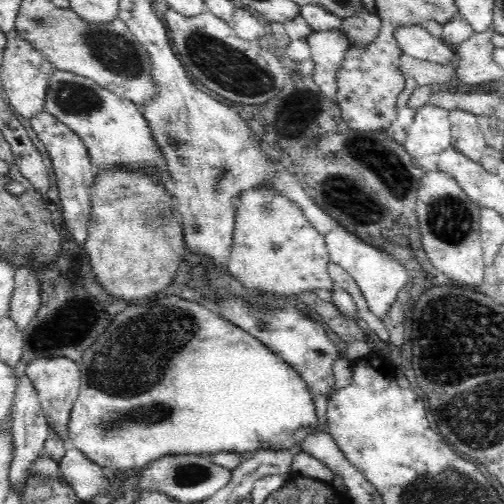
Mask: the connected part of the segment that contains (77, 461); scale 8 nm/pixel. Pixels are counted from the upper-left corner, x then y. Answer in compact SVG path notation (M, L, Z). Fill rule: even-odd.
M69 446L69 450L65 451L64 457L60 459L59 465L63 474L63 480L76 491L78 498L85 503L92 502L94 496L98 496L102 490L106 490L106 488L110 486L105 474L105 472L110 471L110 469L100 467L100 465L97 465L96 462L86 458L80 450L77 450L72 446Z

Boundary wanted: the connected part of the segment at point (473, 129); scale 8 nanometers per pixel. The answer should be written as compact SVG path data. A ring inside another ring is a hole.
M452 108L449 111L449 119L451 122L451 146L479 162L486 150L487 142L482 134L478 117L463 108Z

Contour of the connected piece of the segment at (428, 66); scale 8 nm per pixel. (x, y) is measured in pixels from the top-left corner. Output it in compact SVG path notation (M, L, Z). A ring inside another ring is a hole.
M409 55L402 56L402 69L405 77L413 78L419 87L425 88L433 84L445 86L455 80L453 65L441 65L427 60L420 60Z

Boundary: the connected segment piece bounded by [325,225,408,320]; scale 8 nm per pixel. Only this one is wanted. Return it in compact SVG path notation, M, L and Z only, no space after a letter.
M336 225L334 229L327 232L325 241L329 250L329 259L354 278L367 300L370 310L383 320L386 312L396 302L398 294L408 282L406 270L390 256L378 251L376 247L360 241L354 233L344 226Z

